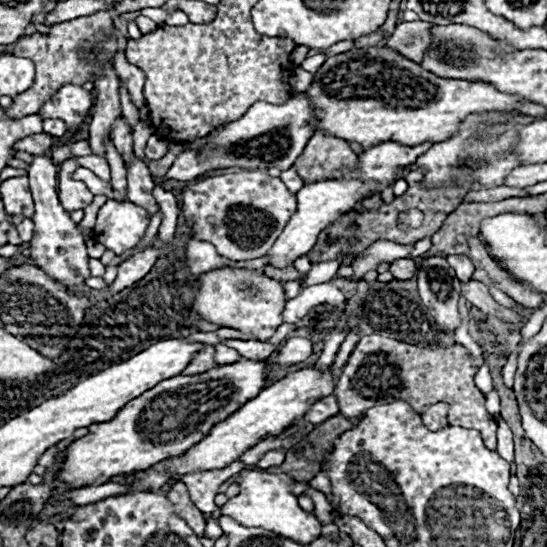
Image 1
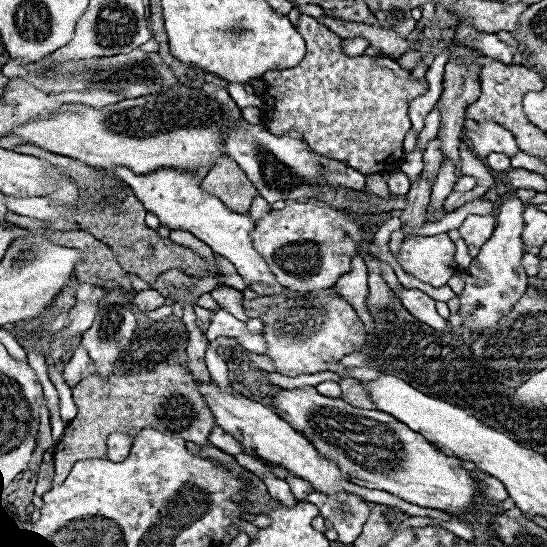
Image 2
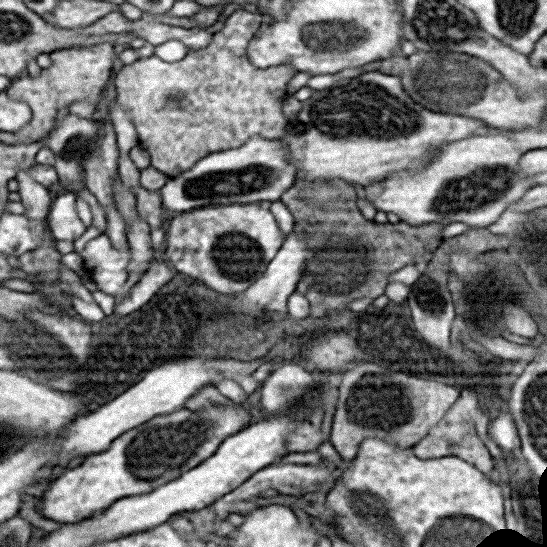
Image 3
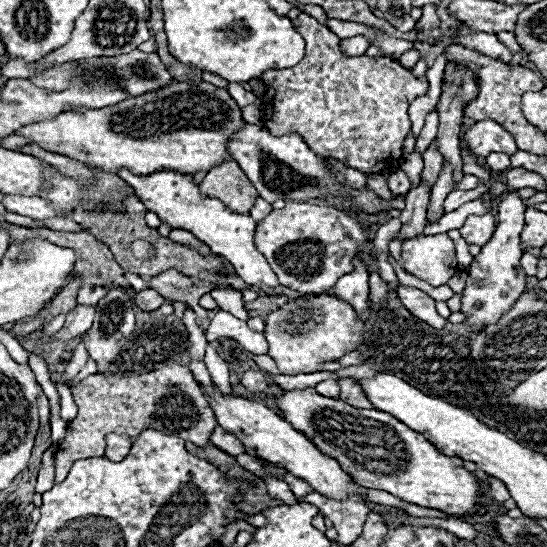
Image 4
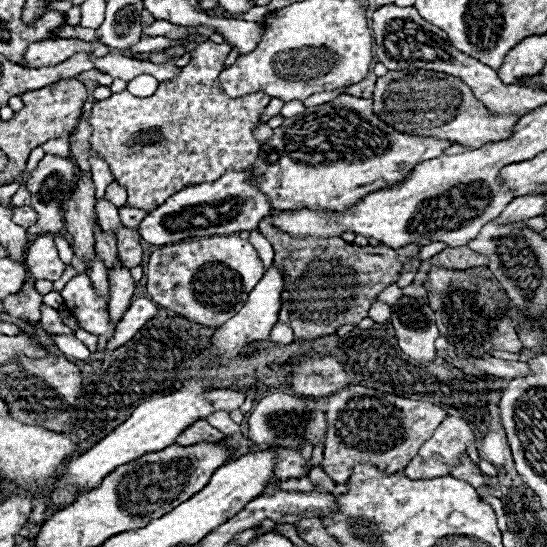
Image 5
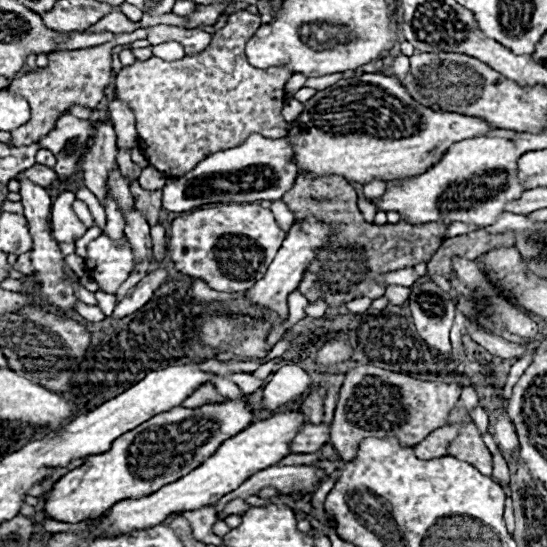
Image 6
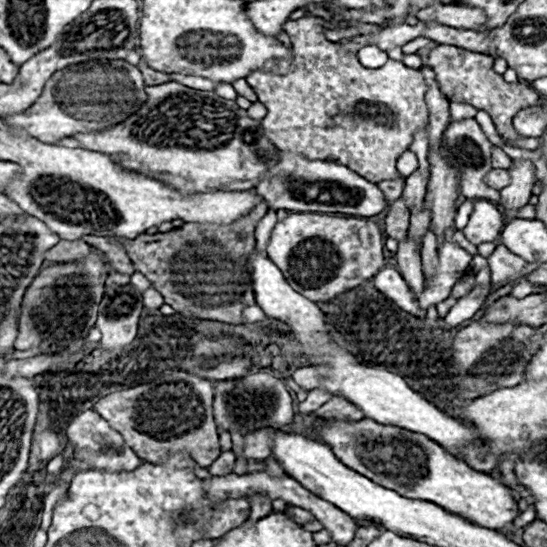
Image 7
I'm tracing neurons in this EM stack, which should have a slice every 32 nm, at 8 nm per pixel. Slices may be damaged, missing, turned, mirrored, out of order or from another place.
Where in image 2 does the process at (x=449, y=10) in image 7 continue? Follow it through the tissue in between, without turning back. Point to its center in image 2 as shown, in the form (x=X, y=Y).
(x=488, y=17)

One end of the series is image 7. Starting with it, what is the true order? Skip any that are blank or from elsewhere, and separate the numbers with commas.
7, 5, 3, 6, 1, 4, 2

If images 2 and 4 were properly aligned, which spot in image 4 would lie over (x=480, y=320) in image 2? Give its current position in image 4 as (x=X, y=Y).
(x=480, y=320)

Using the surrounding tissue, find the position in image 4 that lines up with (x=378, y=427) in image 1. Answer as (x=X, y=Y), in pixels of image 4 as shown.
(x=173, y=458)

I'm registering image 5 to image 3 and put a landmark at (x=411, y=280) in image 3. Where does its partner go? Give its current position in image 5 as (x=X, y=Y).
(x=393, y=302)

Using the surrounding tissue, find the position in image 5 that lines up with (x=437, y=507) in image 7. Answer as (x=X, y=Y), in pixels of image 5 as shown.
(x=110, y=539)

